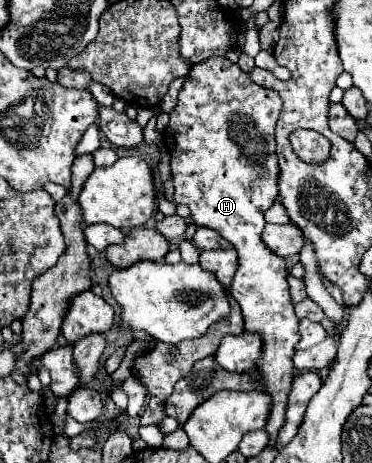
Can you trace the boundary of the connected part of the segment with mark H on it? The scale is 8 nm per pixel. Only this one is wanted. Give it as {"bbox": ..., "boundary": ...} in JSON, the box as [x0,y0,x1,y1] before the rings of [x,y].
{"bbox":[163,57,299,447],"boundary":[[[211,57],[209,61],[191,67],[181,87],[179,103],[169,113],[171,121],[163,131],[163,141],[167,141],[165,145],[171,155],[171,171],[175,187],[173,201],[189,205],[195,225],[215,229],[237,249],[239,269],[229,287],[229,293],[243,311],[245,329],[257,331],[265,339],[257,367],[263,375],[263,383],[267,387],[265,391],[273,397],[271,417],[265,427],[265,431],[269,433],[269,447],[275,447],[277,431],[283,425],[285,401],[293,379],[293,355],[295,355],[295,345],[299,343],[299,331],[297,331],[299,319],[295,315],[289,295],[287,263],[283,257],[273,255],[273,251],[265,245],[265,241],[261,241],[261,233],[265,227],[265,211],[273,205],[277,197],[279,163],[275,153],[275,125],[279,113],[281,113],[281,99],[277,97],[277,93],[273,93],[273,89],[265,89],[253,83],[249,79],[249,73],[241,71],[239,65],[231,63],[227,57]]]}

